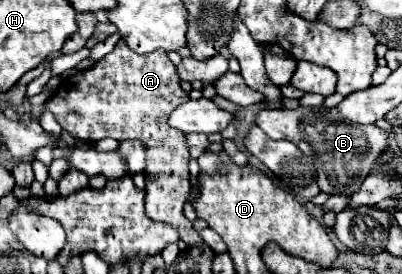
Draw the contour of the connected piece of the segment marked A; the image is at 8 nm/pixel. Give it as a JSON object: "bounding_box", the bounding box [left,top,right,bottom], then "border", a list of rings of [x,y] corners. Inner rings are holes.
{"bounding_box":[46,39,202,245],"border":[[[120,39],[112,53],[102,57],[89,69],[68,75],[60,83],[56,93],[50,97],[46,107],[54,113],[56,121],[62,125],[62,129],[66,129],[74,139],[82,139],[88,143],[94,143],[104,137],[112,137],[118,141],[122,141],[122,139],[144,141],[144,145],[146,145],[146,169],[144,169],[144,175],[146,175],[146,215],[154,221],[162,221],[162,223],[172,225],[180,233],[180,239],[186,245],[200,245],[202,237],[198,235],[198,231],[192,227],[192,223],[182,213],[182,207],[190,195],[190,171],[188,171],[190,151],[188,151],[186,135],[168,125],[168,115],[178,105],[186,103],[188,99],[190,97],[180,87],[180,77],[176,75],[176,67],[168,59],[166,51],[152,51],[148,55],[138,55],[130,47],[126,47],[126,43]]]}

